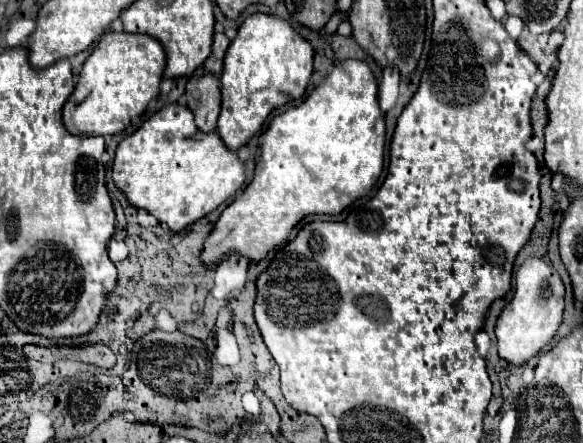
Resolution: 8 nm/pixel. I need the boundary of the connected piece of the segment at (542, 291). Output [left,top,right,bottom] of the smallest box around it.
[496,258,564,366]

